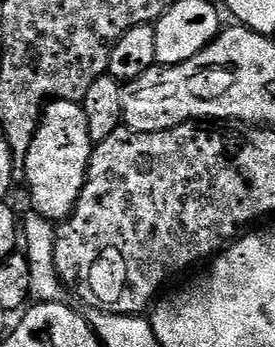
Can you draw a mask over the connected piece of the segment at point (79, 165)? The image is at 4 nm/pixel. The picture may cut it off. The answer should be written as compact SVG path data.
M53 99L43 108L40 121L36 125L34 141L30 141L30 153L26 153L22 176L23 182L28 182L28 191L32 194L31 210L35 214L49 221L63 221L72 214L88 176L93 146L90 133L86 129L86 113L80 103Z

